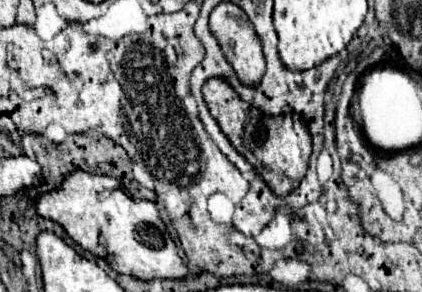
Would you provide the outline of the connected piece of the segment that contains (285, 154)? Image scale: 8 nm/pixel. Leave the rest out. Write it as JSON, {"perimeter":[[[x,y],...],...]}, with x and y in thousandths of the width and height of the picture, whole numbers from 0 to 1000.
{"perimeter":[[[495,267],[481,295],[481,329],[528,459],[552,486],[557,514],[604,568],[628,623],[637,623],[656,671],[680,671],[709,637],[713,610],[723,610],[727,555],[737,534],[737,459],[727,411],[713,390],[690,384],[666,397],[633,397],[600,356],[576,349],[533,267]]]}

